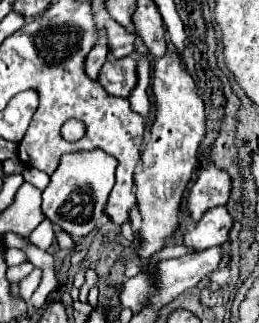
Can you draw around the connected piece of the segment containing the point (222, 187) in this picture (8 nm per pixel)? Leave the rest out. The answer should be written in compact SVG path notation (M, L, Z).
M208 163L188 195L188 209L192 213L192 219L198 221L210 207L224 205L230 197L230 189L232 177L224 169L218 169L214 163Z

